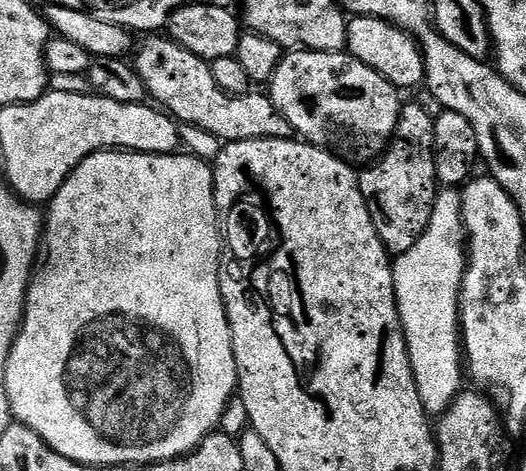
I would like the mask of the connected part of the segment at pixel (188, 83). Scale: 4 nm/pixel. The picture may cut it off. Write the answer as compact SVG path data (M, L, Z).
M154 34L143 40L146 41L143 42L142 49L140 49L141 44L137 49L137 52L139 51L138 60L136 59L138 73L144 82L147 93L153 99L155 96L159 100L157 103L175 120L182 124L200 126L200 130L208 130L208 134L216 134L216 138L220 138L224 142L231 140L259 140L260 138L288 140L295 135L294 128L288 122L288 118L284 118L284 114L280 114L280 110L276 110L276 106L270 100L269 95L262 93L261 96L258 93L261 91L251 90L245 96L232 96L223 90L220 82L216 82L210 64L201 60L196 54L192 54L192 50L184 50L184 46L180 46L176 41L162 34Z

